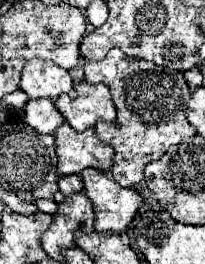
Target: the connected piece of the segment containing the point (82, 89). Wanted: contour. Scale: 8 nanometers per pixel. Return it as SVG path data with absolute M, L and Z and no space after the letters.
M80 82L74 88L78 92L76 100L70 100L64 94L54 104L76 132L94 128L98 120L104 120L104 122L116 120L116 108L112 104L110 90L104 84L92 86L88 82Z

